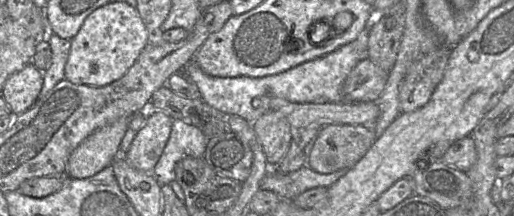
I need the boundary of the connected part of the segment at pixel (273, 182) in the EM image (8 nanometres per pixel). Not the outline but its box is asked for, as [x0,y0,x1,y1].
[260,164,349,200]

